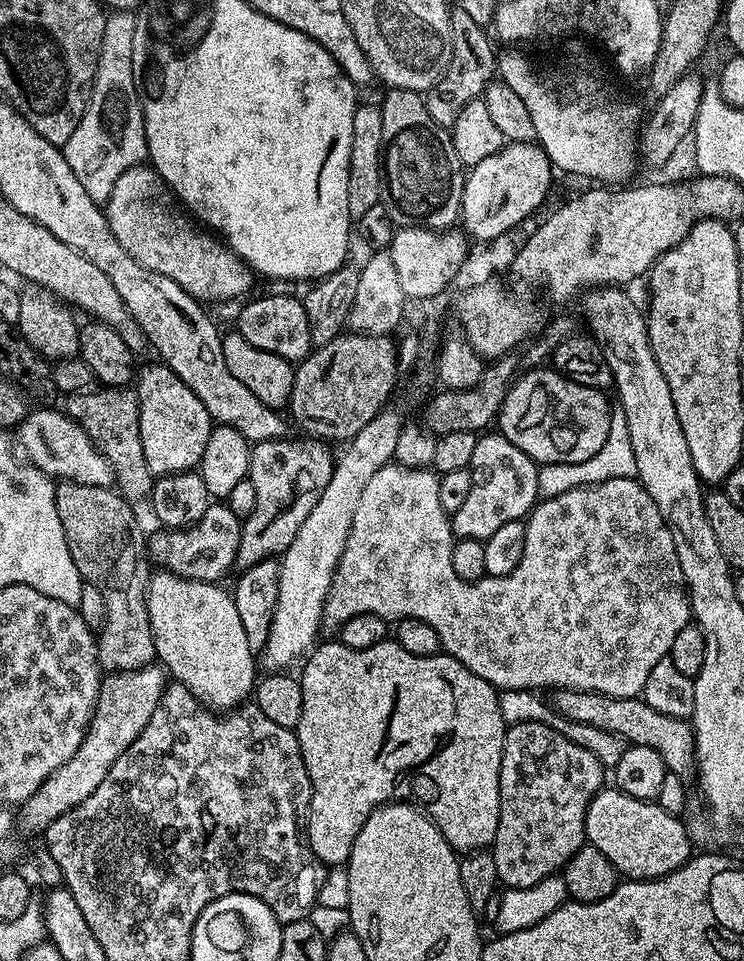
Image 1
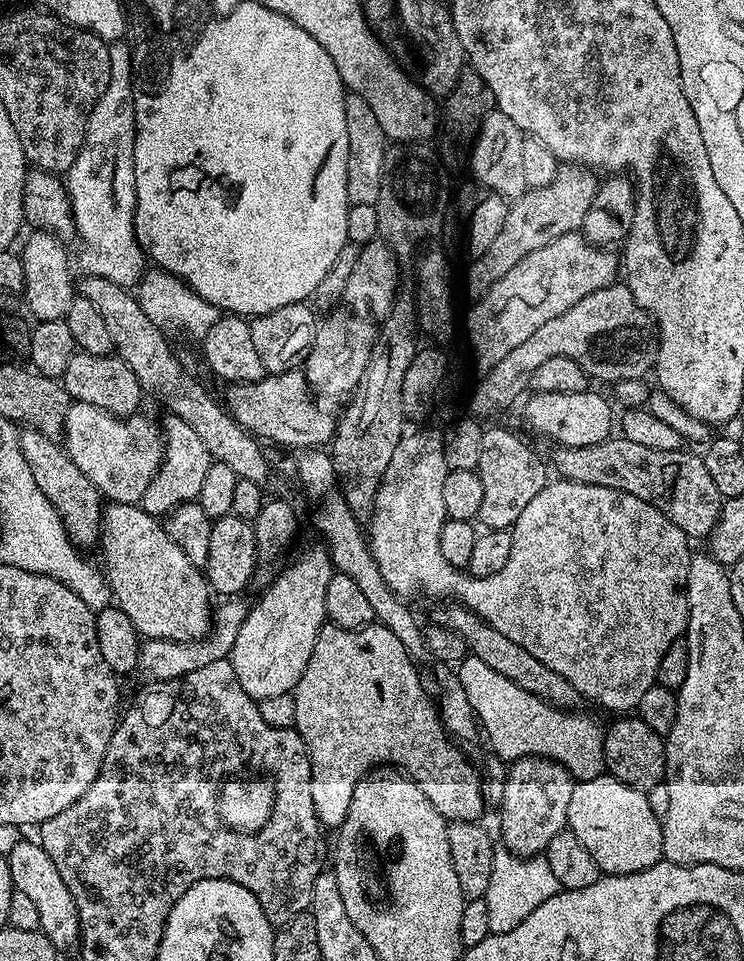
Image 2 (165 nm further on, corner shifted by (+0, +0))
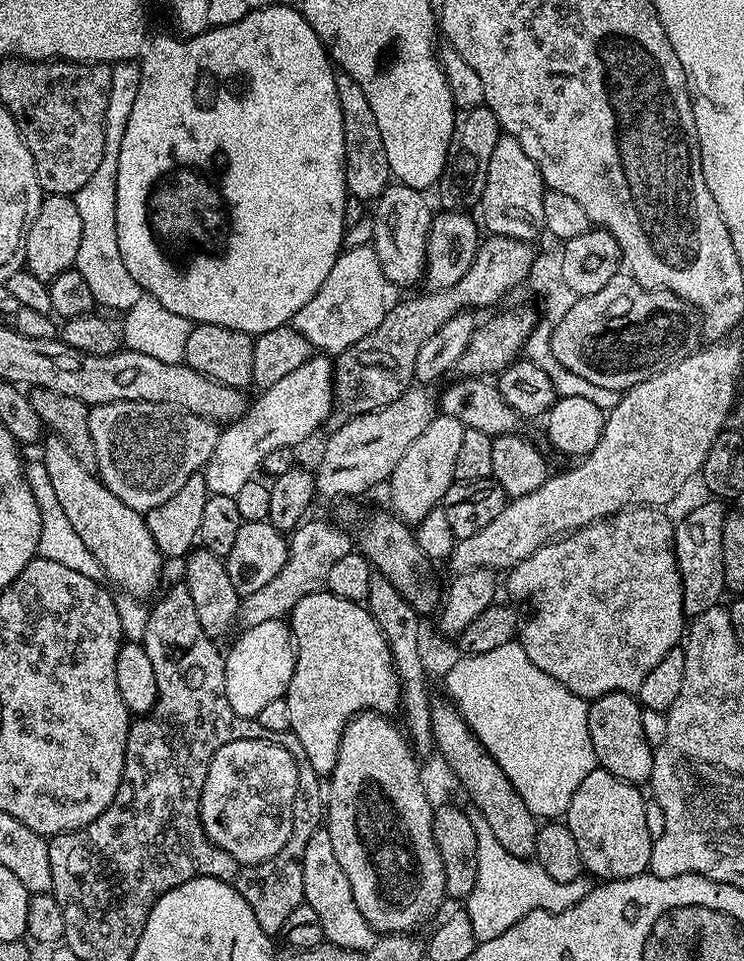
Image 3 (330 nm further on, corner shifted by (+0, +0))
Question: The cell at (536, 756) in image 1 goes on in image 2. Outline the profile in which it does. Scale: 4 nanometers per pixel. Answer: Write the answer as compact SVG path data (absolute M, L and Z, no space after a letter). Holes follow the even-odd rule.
M523 756L521 760L513 760L507 765L503 782L503 794L498 801L501 836L499 839L503 847L510 849L516 856L525 858L543 854L546 846L550 846L554 839L554 834L567 829L570 794L574 794L577 781L573 780L572 775L556 760L548 760L544 756Z

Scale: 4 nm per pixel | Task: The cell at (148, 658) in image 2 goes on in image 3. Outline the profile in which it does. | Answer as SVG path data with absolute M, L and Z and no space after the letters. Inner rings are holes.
M308 518L291 531L286 566L278 570L274 582L266 582L262 590L254 590L254 594L245 596L240 601L238 620L244 628L258 626L270 620L284 620L291 613L292 607L302 598L306 598L306 594L314 594L327 585L330 570L334 570L334 565L341 558L346 558L346 554L354 548L353 537L349 533L347 536L343 527L329 520Z

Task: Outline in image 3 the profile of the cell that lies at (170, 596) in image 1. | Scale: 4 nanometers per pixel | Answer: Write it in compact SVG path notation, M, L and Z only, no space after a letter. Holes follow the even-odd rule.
M45 435L42 440L43 448L42 467L48 475L46 482L54 486L55 507L62 510L74 534L82 538L82 546L86 546L86 550L90 550L90 554L98 558L98 566L102 566L105 577L109 581L112 579L120 587L121 593L148 598L160 584L160 571L166 560L160 555L150 534L147 519L141 513L130 510L130 506L126 506L122 498L115 496L100 481L99 475L86 470L86 466L82 466L82 462L74 458L62 438Z

